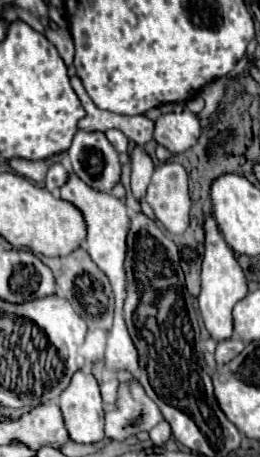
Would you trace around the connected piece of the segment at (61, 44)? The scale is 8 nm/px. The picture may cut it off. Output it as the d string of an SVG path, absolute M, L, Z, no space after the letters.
M45 25L45 36L54 43L54 47L58 49L60 57L64 59L64 63L66 65L72 65L74 43L72 43L72 37L70 37L70 31L68 29L51 29Z

